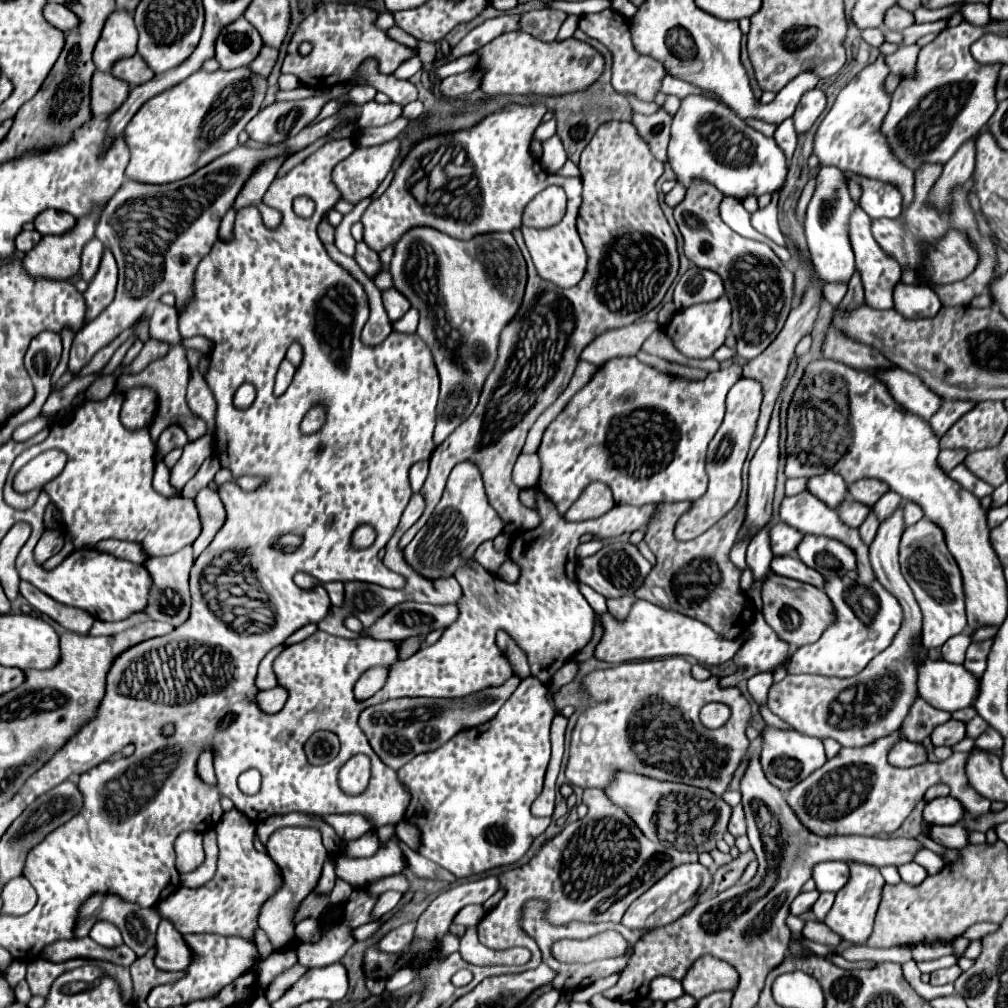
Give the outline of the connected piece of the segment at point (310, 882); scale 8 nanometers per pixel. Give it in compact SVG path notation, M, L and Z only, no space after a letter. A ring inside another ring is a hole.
M284 827L270 835L268 853L288 853L288 879L284 879L284 887L264 903L264 911L260 911L260 927L270 937L274 949L280 949L294 939L294 913L300 905L300 901L314 889L314 885L320 879L324 859L328 857L324 845L322 845L322 833L316 827Z

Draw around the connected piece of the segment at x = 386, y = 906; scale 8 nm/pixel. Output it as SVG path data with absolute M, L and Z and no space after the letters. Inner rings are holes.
M386 891L386 893L382 893L380 899L378 899L378 903L376 903L376 907L374 907L374 919L380 919L384 913L392 911L396 907L396 903L400 901L400 897L402 897L402 893L398 893L398 891Z

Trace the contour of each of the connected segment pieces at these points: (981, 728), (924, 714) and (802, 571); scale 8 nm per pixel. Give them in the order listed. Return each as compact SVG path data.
M976 715L976 719L972 719L972 721L966 723L966 737L976 739L976 737L982 735L986 729L988 729L988 723L986 723L984 719L980 719L980 715Z
M916 697L916 701L910 707L910 713L906 715L904 723L900 725L900 737L906 741L922 743L936 725L942 725L950 719L950 713L938 711L930 707L924 699Z
M796 555L774 557L770 567L776 575L790 577L790 579L796 579L796 581L804 581L804 583L816 585L818 589L824 589L824 577L818 571L804 567L804 563L800 563L800 559L796 559Z

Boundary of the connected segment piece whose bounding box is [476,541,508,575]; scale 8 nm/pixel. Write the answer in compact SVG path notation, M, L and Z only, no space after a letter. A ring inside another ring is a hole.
M486 541L486 543L482 543L480 547L478 547L478 551L476 551L476 561L486 569L486 571L490 571L490 573L498 573L498 569L500 569L500 565L504 563L504 561L508 561L506 559L506 553L498 553L494 547L492 547L492 541Z

